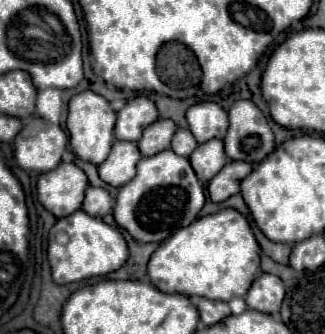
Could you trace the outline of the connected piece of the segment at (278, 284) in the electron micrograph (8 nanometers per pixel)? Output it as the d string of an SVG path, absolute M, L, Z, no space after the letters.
M260 274L246 294L248 308L260 310L264 314L276 314L280 310L282 300L284 300L284 284L274 274Z

